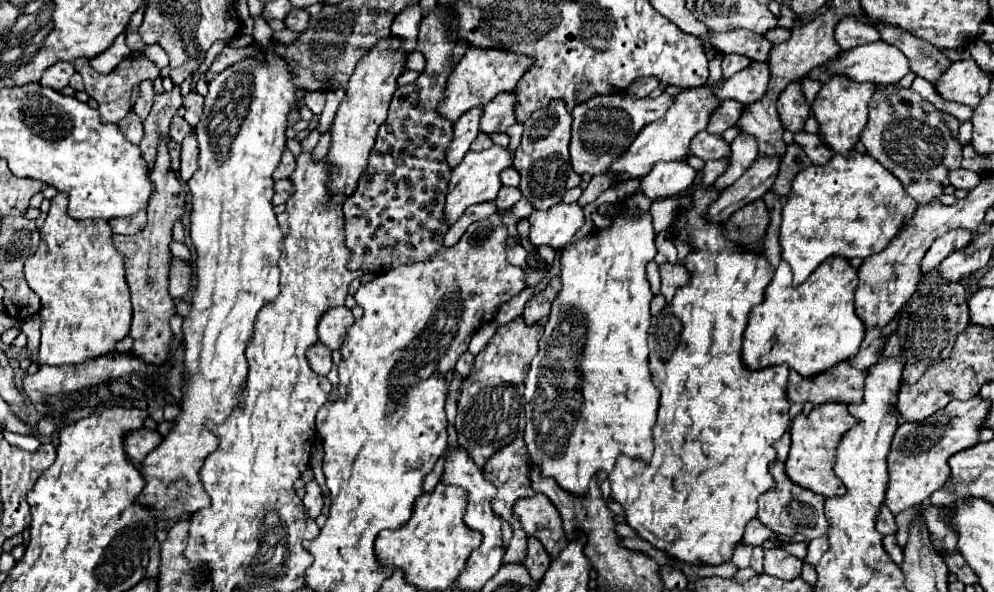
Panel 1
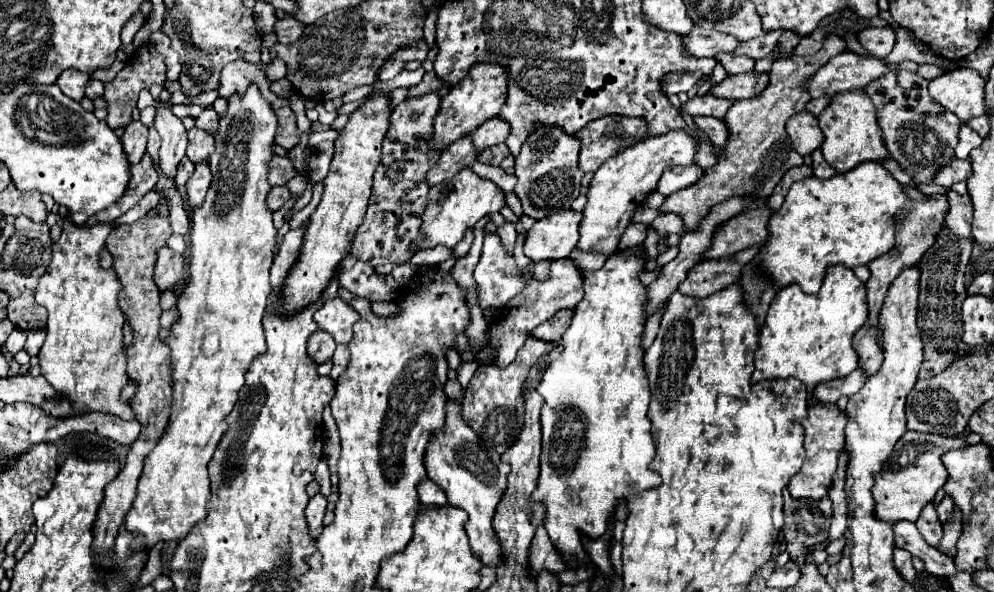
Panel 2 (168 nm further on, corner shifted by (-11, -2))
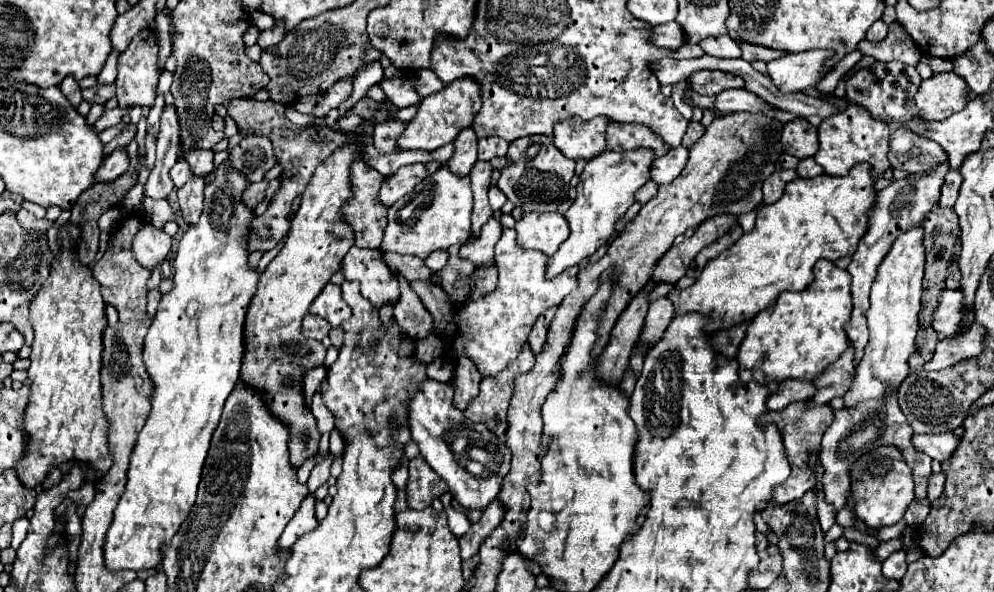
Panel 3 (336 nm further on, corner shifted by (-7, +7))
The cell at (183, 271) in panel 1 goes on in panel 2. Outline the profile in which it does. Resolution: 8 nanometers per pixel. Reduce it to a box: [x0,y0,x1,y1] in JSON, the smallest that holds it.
[154,246,184,290]

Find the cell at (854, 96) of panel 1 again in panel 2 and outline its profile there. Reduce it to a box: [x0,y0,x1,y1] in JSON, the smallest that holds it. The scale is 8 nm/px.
[818,92,890,174]

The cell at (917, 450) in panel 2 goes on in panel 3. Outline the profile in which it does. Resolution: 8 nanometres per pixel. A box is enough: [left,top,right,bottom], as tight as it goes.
[848,445,914,529]

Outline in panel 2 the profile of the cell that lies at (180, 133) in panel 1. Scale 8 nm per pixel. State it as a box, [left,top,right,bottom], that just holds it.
[186,128,214,164]

